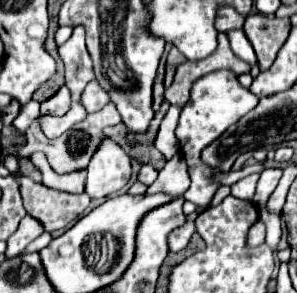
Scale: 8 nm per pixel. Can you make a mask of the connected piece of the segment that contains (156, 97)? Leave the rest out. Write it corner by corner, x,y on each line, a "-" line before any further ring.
163,63
157,71
157,79
155,79
155,85
153,85
153,111
157,111
163,103

